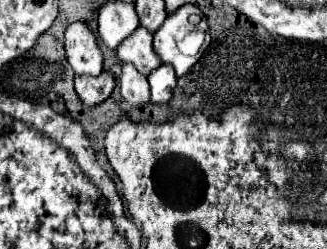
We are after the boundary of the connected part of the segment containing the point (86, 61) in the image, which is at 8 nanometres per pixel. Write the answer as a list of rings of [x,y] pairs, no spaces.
[[[84,22],[68,24],[64,48],[66,48],[66,58],[76,74],[98,76],[102,72],[102,52],[88,24]]]

